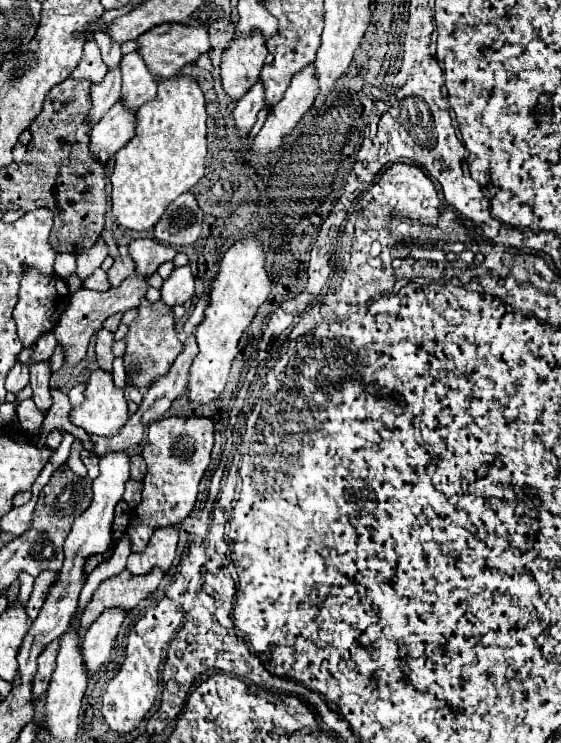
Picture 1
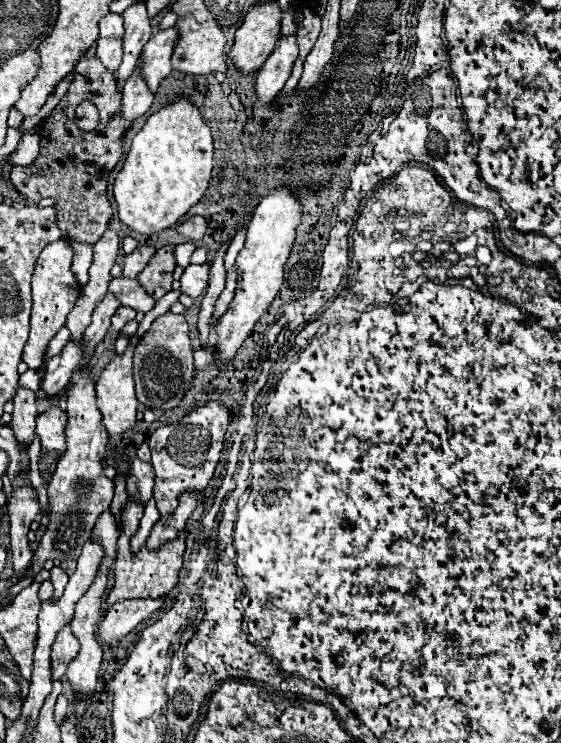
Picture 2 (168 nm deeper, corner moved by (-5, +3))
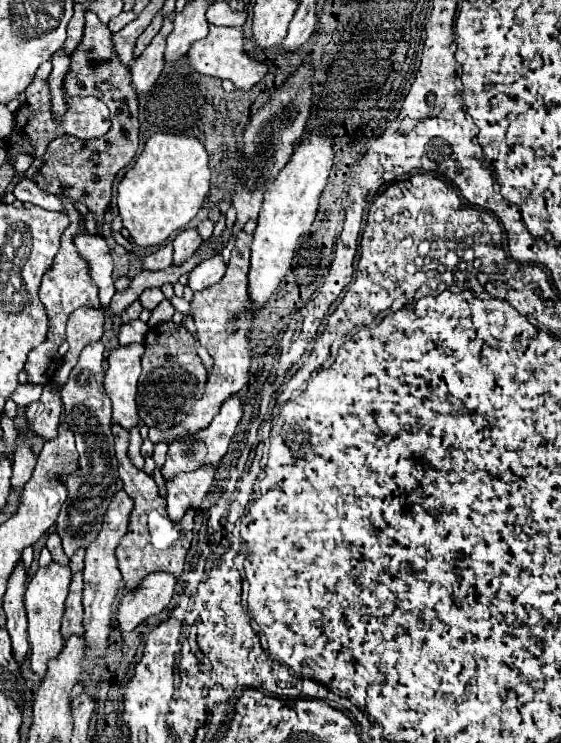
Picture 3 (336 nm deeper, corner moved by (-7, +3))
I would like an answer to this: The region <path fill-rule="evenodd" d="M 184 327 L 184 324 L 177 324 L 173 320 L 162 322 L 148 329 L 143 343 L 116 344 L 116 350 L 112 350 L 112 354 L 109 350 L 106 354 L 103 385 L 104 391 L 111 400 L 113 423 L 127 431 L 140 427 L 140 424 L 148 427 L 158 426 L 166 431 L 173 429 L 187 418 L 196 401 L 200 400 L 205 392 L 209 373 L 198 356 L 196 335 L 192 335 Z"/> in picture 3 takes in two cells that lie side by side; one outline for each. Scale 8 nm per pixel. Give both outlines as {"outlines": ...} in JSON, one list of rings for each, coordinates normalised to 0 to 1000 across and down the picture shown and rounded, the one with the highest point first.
{"outlines":[[[[308,431],[266,441],[257,454],[251,502],[244,520],[244,546],[251,571],[289,579],[323,571],[365,528],[371,499],[351,475],[351,454],[328,436]]],[[[255,462],[207,463],[207,471],[189,476],[185,526],[198,538],[201,569],[221,579],[250,575],[244,546],[244,520],[251,502]]]]}

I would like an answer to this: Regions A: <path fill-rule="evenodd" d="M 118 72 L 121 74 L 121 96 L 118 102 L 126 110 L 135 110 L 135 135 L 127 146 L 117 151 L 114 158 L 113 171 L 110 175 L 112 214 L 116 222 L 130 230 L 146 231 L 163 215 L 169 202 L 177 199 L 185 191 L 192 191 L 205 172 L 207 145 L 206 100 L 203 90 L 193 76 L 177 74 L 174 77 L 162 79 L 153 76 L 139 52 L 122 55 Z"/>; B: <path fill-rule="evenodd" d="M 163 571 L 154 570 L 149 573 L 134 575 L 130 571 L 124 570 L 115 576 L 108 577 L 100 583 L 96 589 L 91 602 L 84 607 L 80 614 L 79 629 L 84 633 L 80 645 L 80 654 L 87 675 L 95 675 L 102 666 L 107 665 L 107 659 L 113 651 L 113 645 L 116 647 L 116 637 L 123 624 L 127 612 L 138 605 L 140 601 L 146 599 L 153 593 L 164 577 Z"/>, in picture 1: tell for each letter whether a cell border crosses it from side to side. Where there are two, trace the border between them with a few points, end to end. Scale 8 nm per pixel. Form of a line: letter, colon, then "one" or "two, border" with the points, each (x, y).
A: two, border (156, 77), (155, 84), (157, 89), (154, 97), (143, 102), (135, 110)
B: two, border (126, 613), (118, 607), (107, 609), (86, 629), (86, 632)

